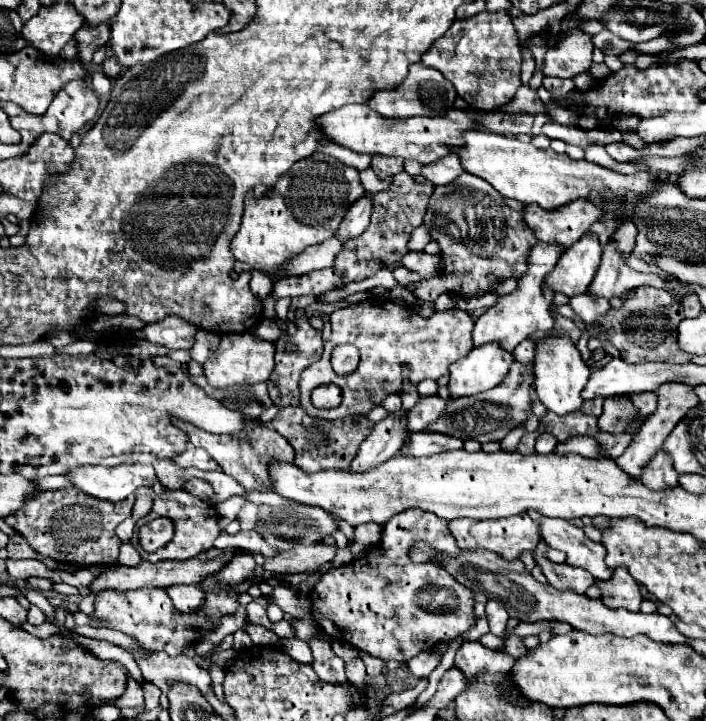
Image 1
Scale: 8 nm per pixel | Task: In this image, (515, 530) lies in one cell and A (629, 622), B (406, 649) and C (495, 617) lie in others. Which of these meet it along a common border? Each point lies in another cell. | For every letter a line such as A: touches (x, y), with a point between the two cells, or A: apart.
A: touches (492, 551)
B: touches (452, 535)
C: apart

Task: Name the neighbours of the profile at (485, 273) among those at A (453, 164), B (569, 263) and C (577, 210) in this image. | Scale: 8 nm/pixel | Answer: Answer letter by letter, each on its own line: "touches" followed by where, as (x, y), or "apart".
A: touches (450, 182)
B: apart
C: touches (528, 226)

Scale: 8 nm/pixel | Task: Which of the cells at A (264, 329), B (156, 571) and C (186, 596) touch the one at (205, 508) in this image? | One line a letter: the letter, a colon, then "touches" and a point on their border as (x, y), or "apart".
A: apart
B: touches (177, 559)
C: apart

